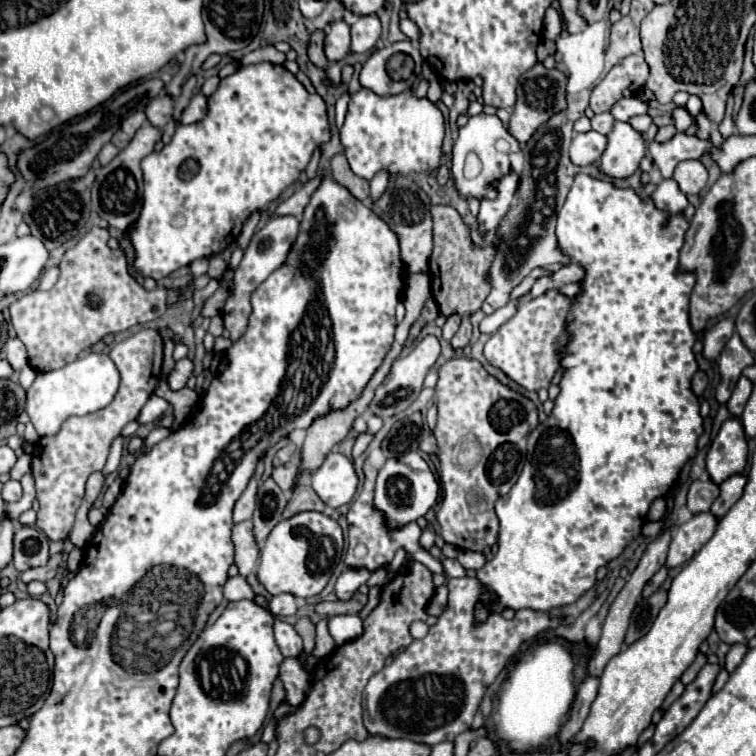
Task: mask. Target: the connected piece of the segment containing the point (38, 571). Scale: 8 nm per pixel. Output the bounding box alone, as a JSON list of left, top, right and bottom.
[21,553,63,583]

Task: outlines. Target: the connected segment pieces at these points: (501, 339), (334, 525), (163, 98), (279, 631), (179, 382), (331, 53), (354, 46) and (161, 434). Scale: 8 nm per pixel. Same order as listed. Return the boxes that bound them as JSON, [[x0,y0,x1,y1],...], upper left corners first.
[[485,289,571,391],[259,511,343,599],[145,93,173,129],[275,621,303,657],[167,357,193,391],[325,21,349,61],[351,15,381,53],[142,427,171,454]]

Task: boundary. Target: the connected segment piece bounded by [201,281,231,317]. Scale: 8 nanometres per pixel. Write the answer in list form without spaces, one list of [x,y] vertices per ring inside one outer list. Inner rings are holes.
[[[223,281],[221,287],[219,287],[219,291],[215,291],[215,293],[205,301],[205,305],[203,305],[203,309],[201,309],[201,315],[203,315],[203,317],[215,317],[215,315],[219,315],[225,299],[229,297],[229,289],[231,289],[231,283]]]

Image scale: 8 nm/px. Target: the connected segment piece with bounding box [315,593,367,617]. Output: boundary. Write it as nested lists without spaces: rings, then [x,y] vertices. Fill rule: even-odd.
[[[355,593],[353,599],[349,599],[349,601],[339,601],[339,599],[337,601],[329,601],[329,603],[323,601],[323,603],[315,605],[315,611],[319,615],[325,615],[325,617],[331,617],[331,615],[355,615],[355,613],[361,611],[365,601],[367,601],[365,595]]]

